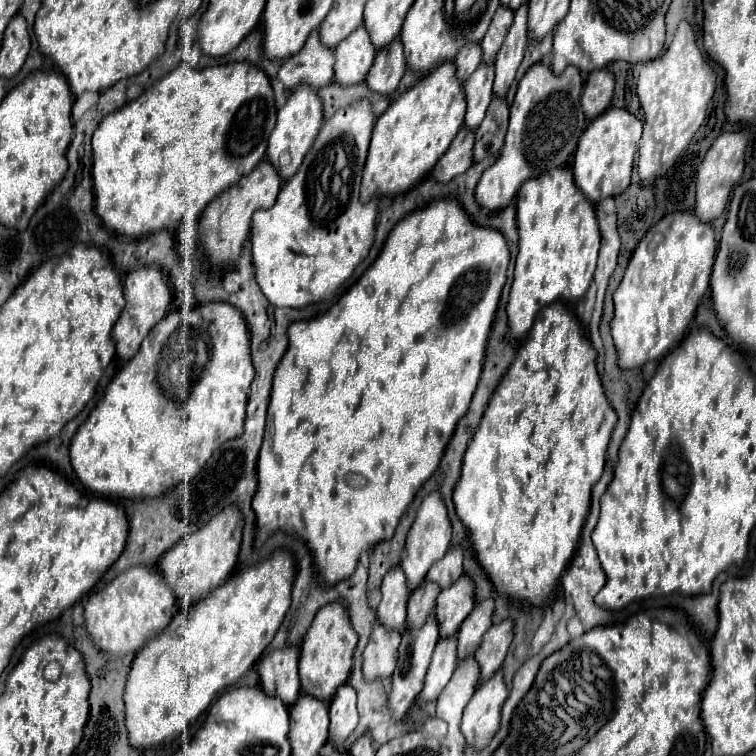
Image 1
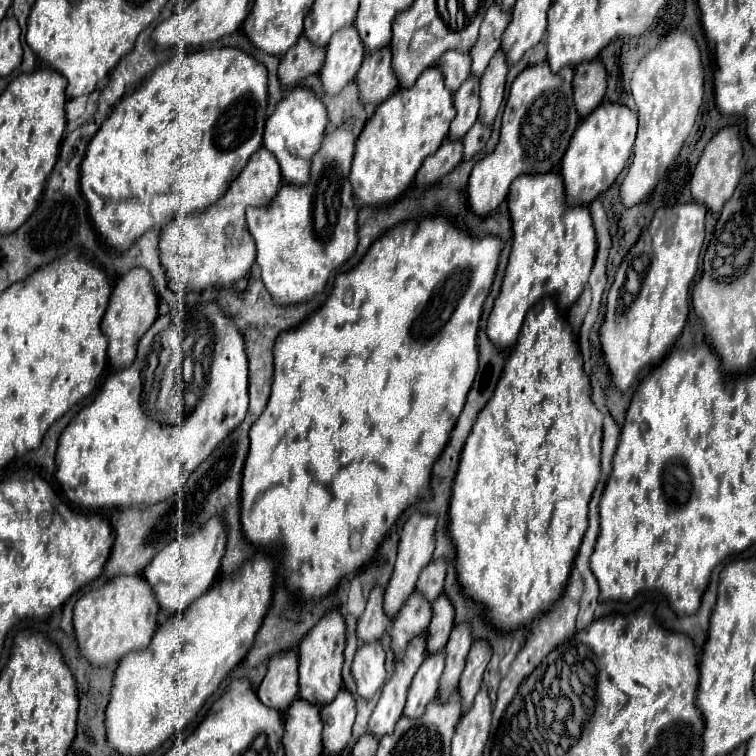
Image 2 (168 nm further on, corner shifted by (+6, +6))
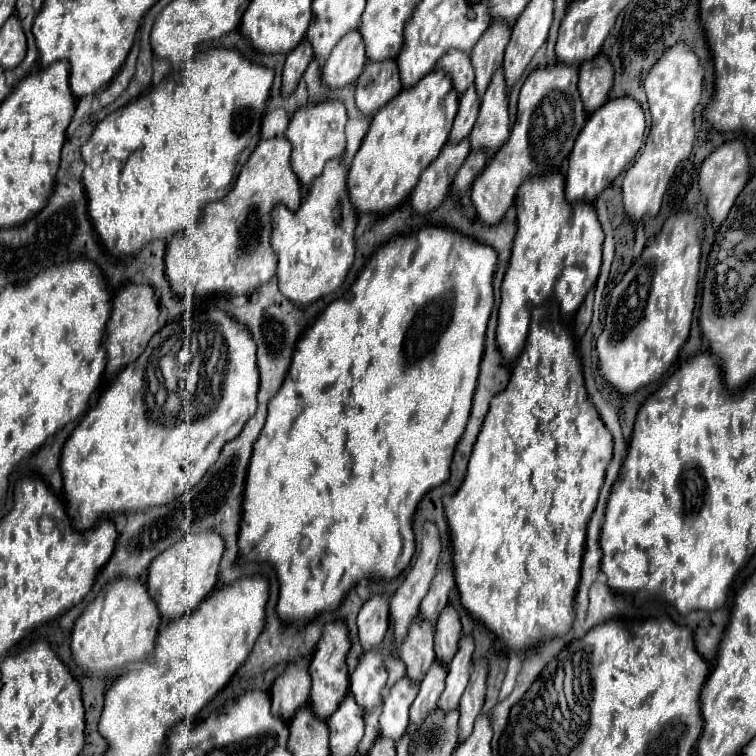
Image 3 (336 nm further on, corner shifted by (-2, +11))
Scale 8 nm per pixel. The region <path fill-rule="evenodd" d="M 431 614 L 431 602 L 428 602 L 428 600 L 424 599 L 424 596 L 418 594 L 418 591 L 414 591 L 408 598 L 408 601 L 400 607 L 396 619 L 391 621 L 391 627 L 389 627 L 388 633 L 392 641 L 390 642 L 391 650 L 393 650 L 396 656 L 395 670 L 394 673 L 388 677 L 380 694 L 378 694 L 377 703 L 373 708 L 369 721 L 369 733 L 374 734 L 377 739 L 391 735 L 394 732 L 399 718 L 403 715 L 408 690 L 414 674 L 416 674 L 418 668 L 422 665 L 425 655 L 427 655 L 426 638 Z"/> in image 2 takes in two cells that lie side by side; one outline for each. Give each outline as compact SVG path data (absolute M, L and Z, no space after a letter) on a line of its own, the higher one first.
M414 591L408 601L400 607L396 619L391 621L389 636L396 660L404 657L409 642L420 635L427 633L428 623L432 614L431 602L424 599L424 596Z
M427 633L409 642L404 657L396 660L394 673L388 677L378 694L377 703L369 721L369 733L374 734L377 739L391 735L403 715L414 674L427 655L426 638Z

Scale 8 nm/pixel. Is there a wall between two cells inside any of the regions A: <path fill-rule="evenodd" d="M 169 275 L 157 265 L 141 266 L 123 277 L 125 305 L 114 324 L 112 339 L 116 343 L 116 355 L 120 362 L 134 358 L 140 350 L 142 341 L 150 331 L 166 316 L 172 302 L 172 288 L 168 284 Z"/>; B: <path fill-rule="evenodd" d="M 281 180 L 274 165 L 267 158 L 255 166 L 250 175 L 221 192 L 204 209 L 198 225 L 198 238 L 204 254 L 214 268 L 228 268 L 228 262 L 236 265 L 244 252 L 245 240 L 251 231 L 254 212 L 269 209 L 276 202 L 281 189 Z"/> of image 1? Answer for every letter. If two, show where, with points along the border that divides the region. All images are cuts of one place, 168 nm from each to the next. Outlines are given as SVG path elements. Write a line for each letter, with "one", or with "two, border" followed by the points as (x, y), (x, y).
A: one
B: one

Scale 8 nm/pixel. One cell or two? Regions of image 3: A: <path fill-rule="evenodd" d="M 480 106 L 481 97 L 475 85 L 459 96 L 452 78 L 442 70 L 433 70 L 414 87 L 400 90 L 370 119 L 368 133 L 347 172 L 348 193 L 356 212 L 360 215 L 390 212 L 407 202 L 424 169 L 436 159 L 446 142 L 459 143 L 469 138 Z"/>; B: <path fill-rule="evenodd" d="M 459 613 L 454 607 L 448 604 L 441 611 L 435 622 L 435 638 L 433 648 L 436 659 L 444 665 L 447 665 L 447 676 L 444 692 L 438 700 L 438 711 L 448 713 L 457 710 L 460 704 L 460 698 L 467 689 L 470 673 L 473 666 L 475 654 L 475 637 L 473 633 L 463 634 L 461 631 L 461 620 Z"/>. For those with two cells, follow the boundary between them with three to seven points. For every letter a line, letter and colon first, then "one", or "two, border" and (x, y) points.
A: two, border (459, 96), (457, 112), (452, 121), (447, 138), (448, 141)
B: two, border (462, 633), (457, 642), (456, 652), (447, 663), (447, 666)

